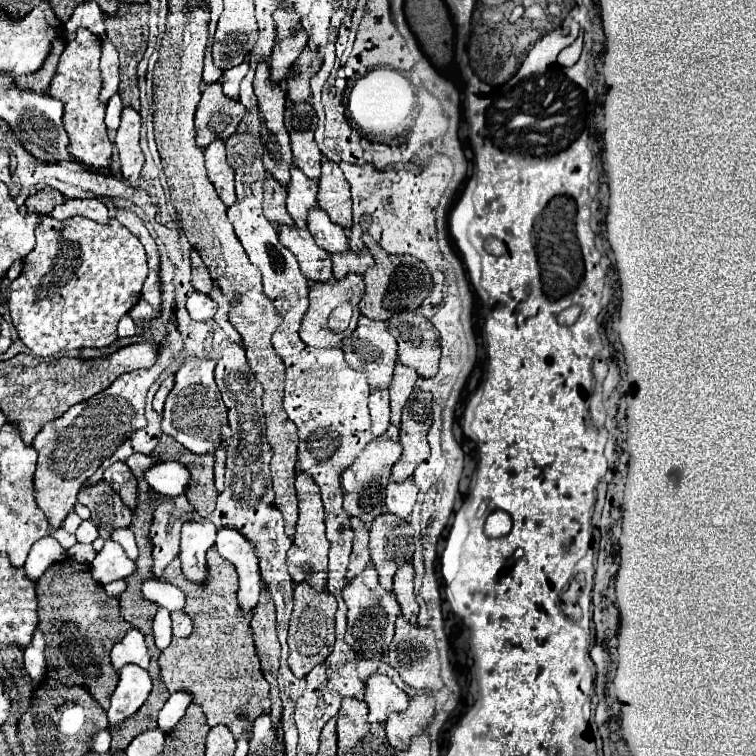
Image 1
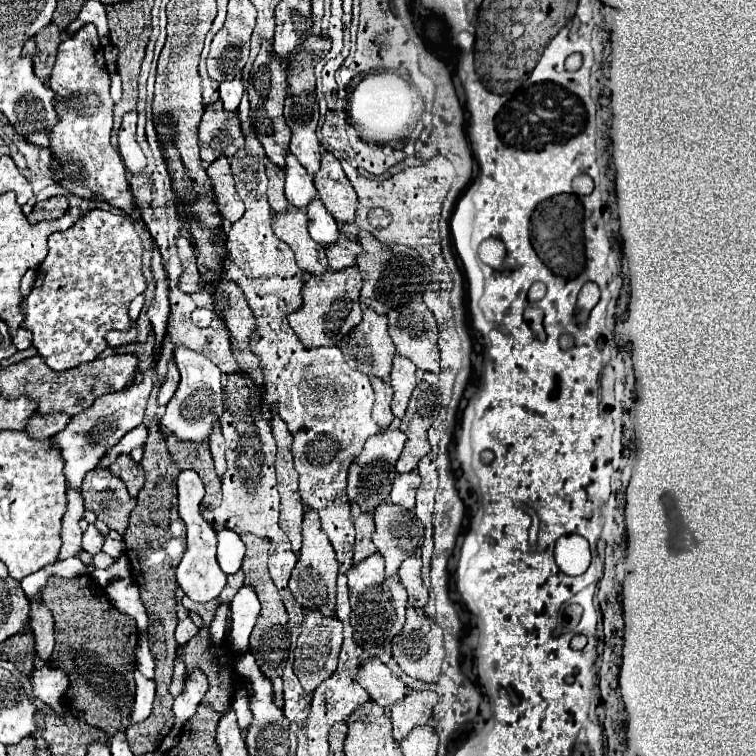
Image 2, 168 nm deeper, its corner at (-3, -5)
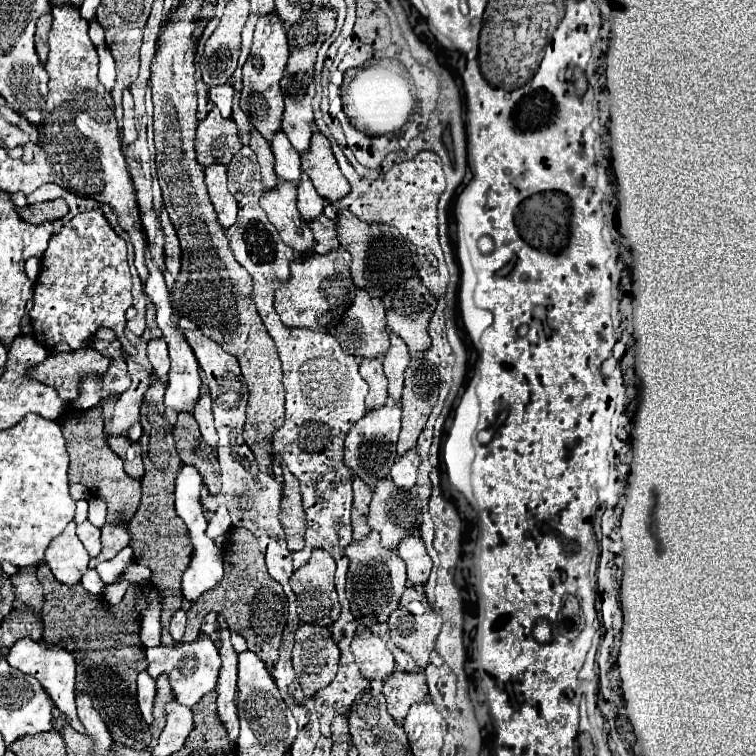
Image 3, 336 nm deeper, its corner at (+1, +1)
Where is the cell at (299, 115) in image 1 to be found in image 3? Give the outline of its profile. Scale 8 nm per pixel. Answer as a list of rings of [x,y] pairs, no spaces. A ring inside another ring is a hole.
[[[285,73],[281,79],[281,95],[285,99],[283,127],[281,131],[287,135],[295,151],[301,155],[309,151],[311,135],[313,135],[313,107],[311,101],[315,97],[315,83],[309,73],[289,75]]]

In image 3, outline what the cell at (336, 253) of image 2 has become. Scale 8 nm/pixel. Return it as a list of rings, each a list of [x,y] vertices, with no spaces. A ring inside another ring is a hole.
[[[321,215],[315,221],[311,221],[309,225],[311,225],[313,235],[315,235],[315,245],[313,245],[315,253],[325,255],[333,249],[339,249],[339,229],[331,219]]]

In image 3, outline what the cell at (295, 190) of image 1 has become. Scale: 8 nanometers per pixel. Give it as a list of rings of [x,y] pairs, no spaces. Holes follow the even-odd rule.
[[[277,131],[271,139],[271,149],[275,155],[275,173],[279,181],[301,181],[301,155],[287,141],[283,131]]]

